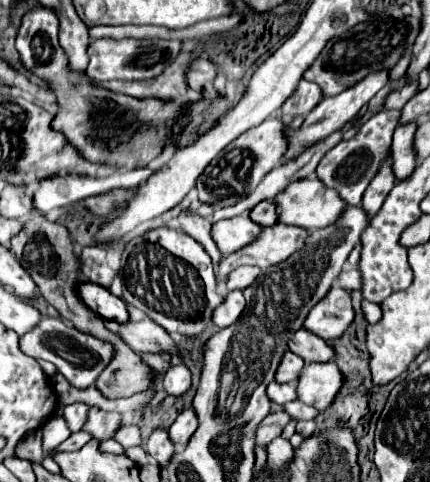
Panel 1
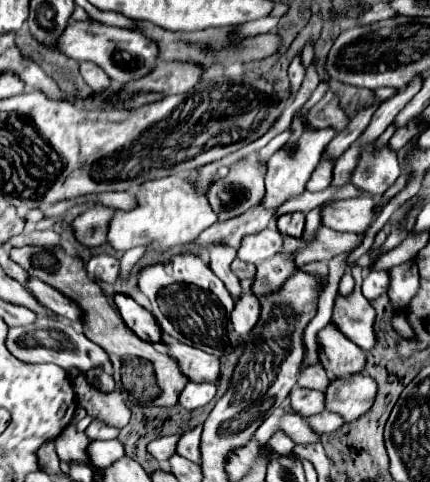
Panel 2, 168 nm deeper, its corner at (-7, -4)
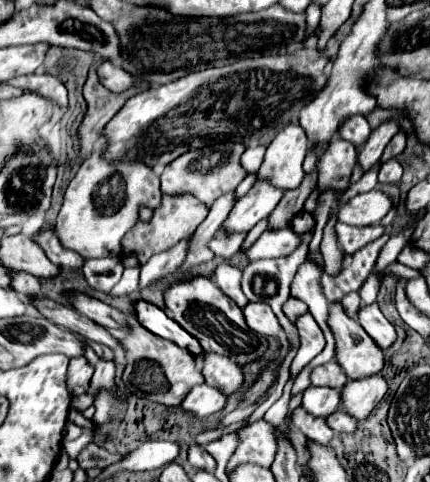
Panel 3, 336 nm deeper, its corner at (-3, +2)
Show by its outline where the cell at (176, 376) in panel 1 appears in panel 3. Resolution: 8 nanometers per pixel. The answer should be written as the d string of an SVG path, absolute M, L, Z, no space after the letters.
M197 385L195 389L191 389L191 393L187 393L181 407L193 413L195 417L209 417L213 413L219 413L225 407L225 403L227 397L219 393L219 389L209 385Z

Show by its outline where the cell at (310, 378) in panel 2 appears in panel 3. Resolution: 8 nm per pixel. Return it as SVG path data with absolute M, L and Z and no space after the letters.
M329 361L321 367L315 367L311 373L311 385L325 385L325 387L343 389L347 381L349 379L347 379L345 371L337 365L337 361Z

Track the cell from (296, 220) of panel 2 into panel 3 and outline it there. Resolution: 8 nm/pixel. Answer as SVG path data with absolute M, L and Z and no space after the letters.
M307 211L299 213L299 217L293 219L291 229L295 229L295 233L301 233L301 235L303 235L303 233L311 233L311 229L315 229L315 219L313 219L313 215L307 213Z

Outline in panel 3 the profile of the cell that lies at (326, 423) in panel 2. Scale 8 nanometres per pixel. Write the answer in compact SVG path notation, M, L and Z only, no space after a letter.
M339 409L339 413L333 413L327 419L327 425L335 431L335 433L355 433L357 431L357 421L345 413L343 409Z

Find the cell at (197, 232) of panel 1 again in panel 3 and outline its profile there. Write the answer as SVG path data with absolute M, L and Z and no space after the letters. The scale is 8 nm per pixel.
M221 263L213 275L217 287L233 301L237 303L241 309L247 305L247 297L243 295L243 291L239 289L239 283L241 283L241 271L237 267L231 267L231 265L225 265Z

